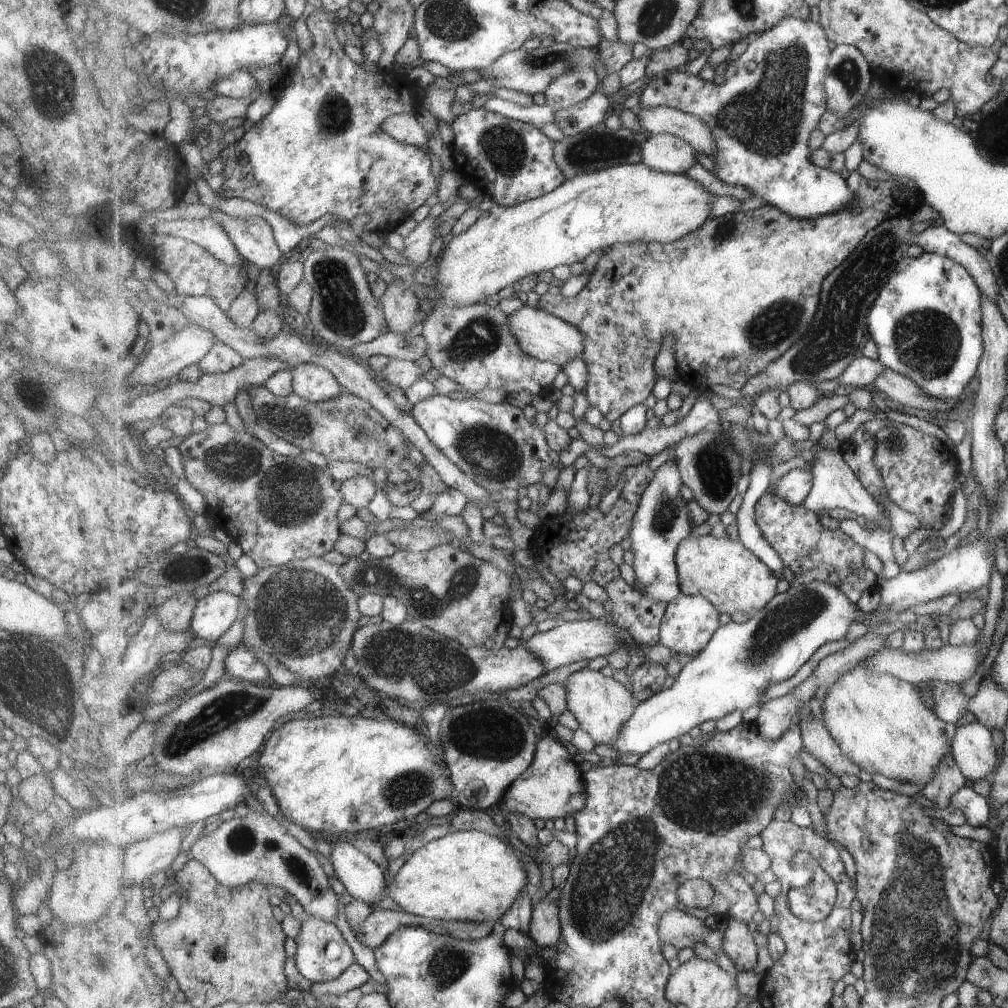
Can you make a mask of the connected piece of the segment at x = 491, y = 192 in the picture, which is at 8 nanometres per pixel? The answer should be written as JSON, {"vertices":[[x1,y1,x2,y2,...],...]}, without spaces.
{"vertices":[[472,108,455,119,452,130,453,170,499,205,514,207,537,200,566,181,555,160,555,141,531,123,505,118,485,108]]}

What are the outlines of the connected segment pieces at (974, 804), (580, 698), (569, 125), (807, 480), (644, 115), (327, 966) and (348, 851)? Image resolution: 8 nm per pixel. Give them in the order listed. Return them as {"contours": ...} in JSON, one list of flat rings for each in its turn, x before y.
{"contours":[[[964,786,951,796,951,805,955,808,959,808,961,812,964,812,967,817,967,823,973,827,986,827,991,817,989,812,990,802,986,796,980,796,973,790]],[[579,669,567,679,569,711,574,715,579,726,593,738,595,744,611,744,619,738,621,728,631,720,635,712,635,697,629,685,620,684,615,678,607,678,595,670]],[[597,91,565,110,557,110,557,122,554,124,565,136,575,136,605,122,607,112,609,98]],[[791,469,777,482,774,482,771,494,787,500,791,506,801,506,813,490,813,469]],[[639,101,633,108,633,114,641,118,641,127,650,135,673,134,683,138,708,157,717,154,717,142,711,128,703,118,674,108,657,106,647,108]],[[286,892,286,897,282,900,290,909,290,915,301,921,301,934,297,937,297,966,305,978,309,978,311,983,331,982,341,978,353,964,355,964,355,954,351,946,347,944,345,936,341,934,339,928,334,923,319,920,316,916,309,916,303,912,300,904,293,895]],[[338,840,330,847,330,864,348,894,369,906,385,898,386,874,377,866,377,862,349,842]]]}

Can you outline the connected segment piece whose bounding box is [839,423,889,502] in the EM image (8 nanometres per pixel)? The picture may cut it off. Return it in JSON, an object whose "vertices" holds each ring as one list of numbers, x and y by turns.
{"vertices":[[865,423,860,424,855,432,841,443,839,448,847,464,855,471,857,478,859,478,863,486,873,494,873,500,879,502,879,497,885,494,889,497,889,492,887,491,887,486,885,486,881,470,877,468,877,462,875,462,875,458,877,458,877,438,871,436,871,434,865,430]]}

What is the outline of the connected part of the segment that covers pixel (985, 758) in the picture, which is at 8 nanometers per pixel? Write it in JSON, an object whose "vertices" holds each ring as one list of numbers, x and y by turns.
{"vertices":[[983,723,958,726,953,742,953,758,970,782,994,775,999,758,990,728]]}

